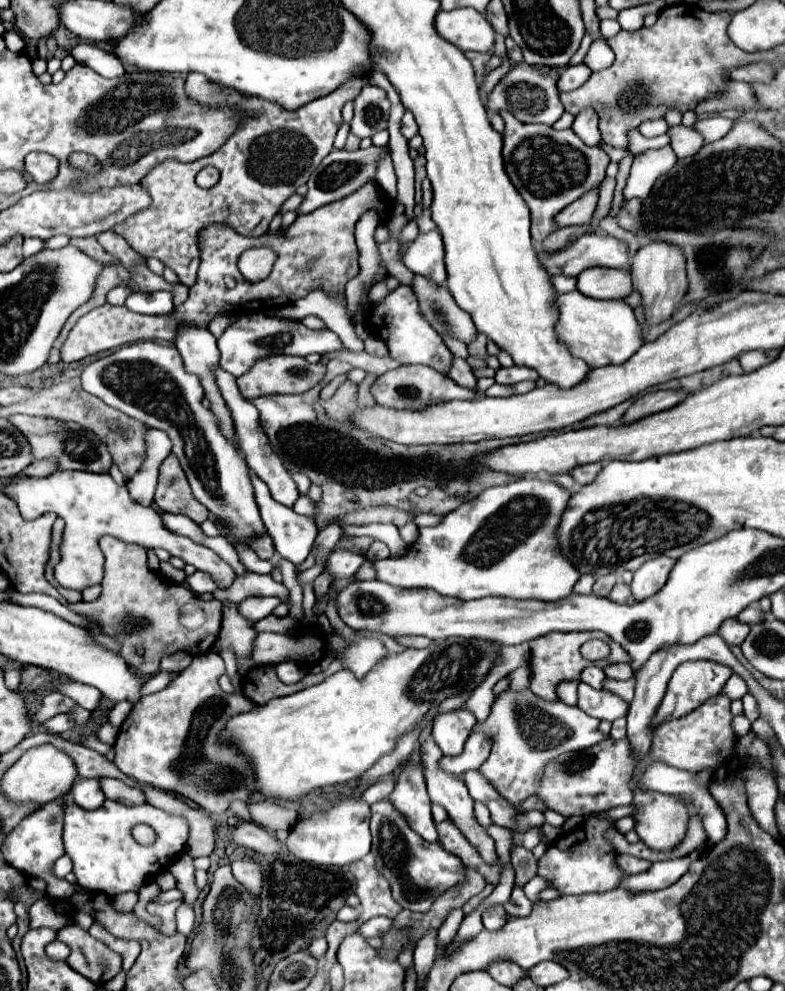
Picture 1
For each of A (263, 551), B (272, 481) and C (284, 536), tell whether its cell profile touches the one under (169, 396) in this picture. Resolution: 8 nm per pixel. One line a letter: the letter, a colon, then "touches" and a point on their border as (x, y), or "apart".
A: touches (256, 537)
B: touches (245, 460)
C: touches (257, 504)

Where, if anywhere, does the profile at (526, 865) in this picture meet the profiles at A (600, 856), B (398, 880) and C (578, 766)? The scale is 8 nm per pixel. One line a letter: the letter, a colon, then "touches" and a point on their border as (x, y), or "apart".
A: touches (536, 867)
B: apart
C: apart

